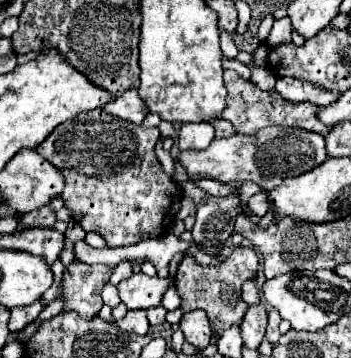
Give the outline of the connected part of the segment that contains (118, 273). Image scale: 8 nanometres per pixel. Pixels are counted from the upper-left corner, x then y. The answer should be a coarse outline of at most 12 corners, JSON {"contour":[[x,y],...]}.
{"contour":[[130,260],[114,266],[110,282],[116,286],[132,274]]}

